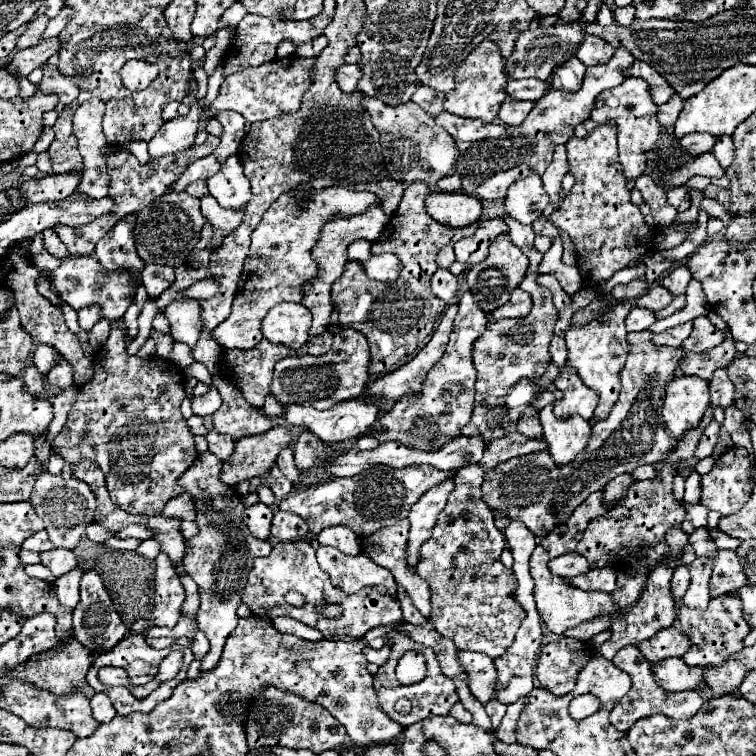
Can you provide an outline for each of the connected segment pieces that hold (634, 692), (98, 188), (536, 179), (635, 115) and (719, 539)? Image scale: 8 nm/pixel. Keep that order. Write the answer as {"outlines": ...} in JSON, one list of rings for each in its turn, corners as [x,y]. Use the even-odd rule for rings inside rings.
{"outlines":[[[[624,647],[620,649],[620,653],[614,655],[612,659],[614,665],[618,665],[622,671],[626,671],[632,677],[632,689],[628,691],[628,695],[610,711],[610,723],[614,723],[616,729],[620,731],[628,731],[638,719],[648,717],[652,713],[664,713],[666,717],[672,719],[690,719],[692,715],[696,715],[696,711],[702,707],[704,699],[698,691],[684,691],[684,693],[664,693],[664,689],[660,689],[660,685],[656,685],[656,679],[652,677],[652,663],[640,653],[640,649],[636,647]]],[[[98,97],[82,103],[74,113],[74,135],[78,139],[78,149],[83,159],[84,170],[78,188],[93,199],[108,195],[108,177],[104,147],[107,141],[102,133],[104,101]]],[[[532,175],[526,179],[518,179],[508,187],[504,207],[510,217],[530,225],[536,217],[542,215],[548,201],[550,199],[548,199],[548,193],[544,193],[540,175]]],[[[630,77],[622,85],[608,89],[596,97],[590,119],[576,125],[574,135],[588,137],[588,133],[592,133],[592,129],[596,129],[598,125],[614,123],[618,129],[618,151],[620,151],[620,163],[624,169],[624,177],[626,177],[626,181],[632,181],[644,173],[648,159],[652,157],[656,143],[660,139],[662,127],[656,119],[656,109],[658,109],[658,105],[652,101],[652,93],[648,93],[648,83],[644,79]]],[[[712,529],[710,531],[712,533],[712,537],[716,539],[716,545],[718,545],[718,549],[738,549],[740,547],[740,539],[732,539],[732,537],[728,537],[728,535],[724,535],[724,533],[720,533],[718,529]]]]}

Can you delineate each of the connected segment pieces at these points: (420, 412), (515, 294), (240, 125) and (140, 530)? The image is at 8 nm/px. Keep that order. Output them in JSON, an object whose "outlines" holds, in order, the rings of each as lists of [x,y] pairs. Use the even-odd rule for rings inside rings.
{"outlines":[[[[466,291],[458,301],[458,317],[454,321],[454,329],[450,333],[450,341],[446,345],[444,357],[428,371],[424,379],[422,391],[414,393],[412,397],[402,397],[396,401],[382,417],[372,425],[370,433],[384,441],[400,441],[406,447],[436,451],[440,445],[446,445],[456,435],[460,435],[460,427],[470,421],[472,403],[474,403],[474,383],[476,383],[476,369],[472,365],[472,345],[484,333],[488,325],[486,313],[478,307],[472,293]]],[[[514,289],[510,293],[510,301],[504,307],[498,307],[490,313],[492,319],[504,319],[504,317],[526,317],[532,309],[532,299],[522,289]]],[[[222,111],[216,115],[216,119],[222,123],[224,131],[222,131],[222,141],[214,151],[214,157],[220,163],[226,163],[228,157],[236,155],[238,145],[242,143],[246,131],[244,131],[244,117],[240,117],[240,113],[232,113],[232,111]]],[[[126,525],[122,531],[116,533],[120,539],[122,537],[136,537],[136,539],[150,539],[153,536],[150,529],[146,529],[144,525]]]]}

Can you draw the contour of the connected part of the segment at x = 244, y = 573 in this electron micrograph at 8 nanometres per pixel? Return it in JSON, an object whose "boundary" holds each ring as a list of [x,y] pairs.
{"boundary":[[[206,451],[198,455],[198,459],[180,477],[180,487],[192,495],[192,501],[196,505],[194,521],[200,529],[198,535],[186,541],[184,553],[184,569],[196,581],[200,591],[200,609],[196,613],[196,623],[210,641],[210,651],[204,655],[200,671],[216,667],[224,641],[238,623],[236,609],[242,605],[240,593],[244,591],[252,561],[256,557],[268,555],[272,549],[268,541],[260,541],[252,537],[252,533],[248,533],[248,527],[242,521],[242,511],[246,509],[242,497],[218,479],[220,467],[222,461],[210,451]]]}

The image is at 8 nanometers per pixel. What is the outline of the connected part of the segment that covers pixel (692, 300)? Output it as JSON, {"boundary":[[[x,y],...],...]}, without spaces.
{"boundary":[[[692,279],[692,281],[688,283],[688,289],[686,289],[686,307],[680,309],[680,311],[676,311],[674,315],[670,315],[670,317],[666,317],[666,319],[656,321],[656,323],[650,327],[650,331],[652,331],[652,333],[662,333],[662,331],[666,331],[666,329],[670,329],[670,327],[682,325],[682,323],[692,321],[692,319],[696,319],[696,317],[700,317],[700,315],[706,315],[706,313],[708,313],[708,301],[706,301],[706,297],[704,297],[702,285],[700,285],[696,279]]]}

